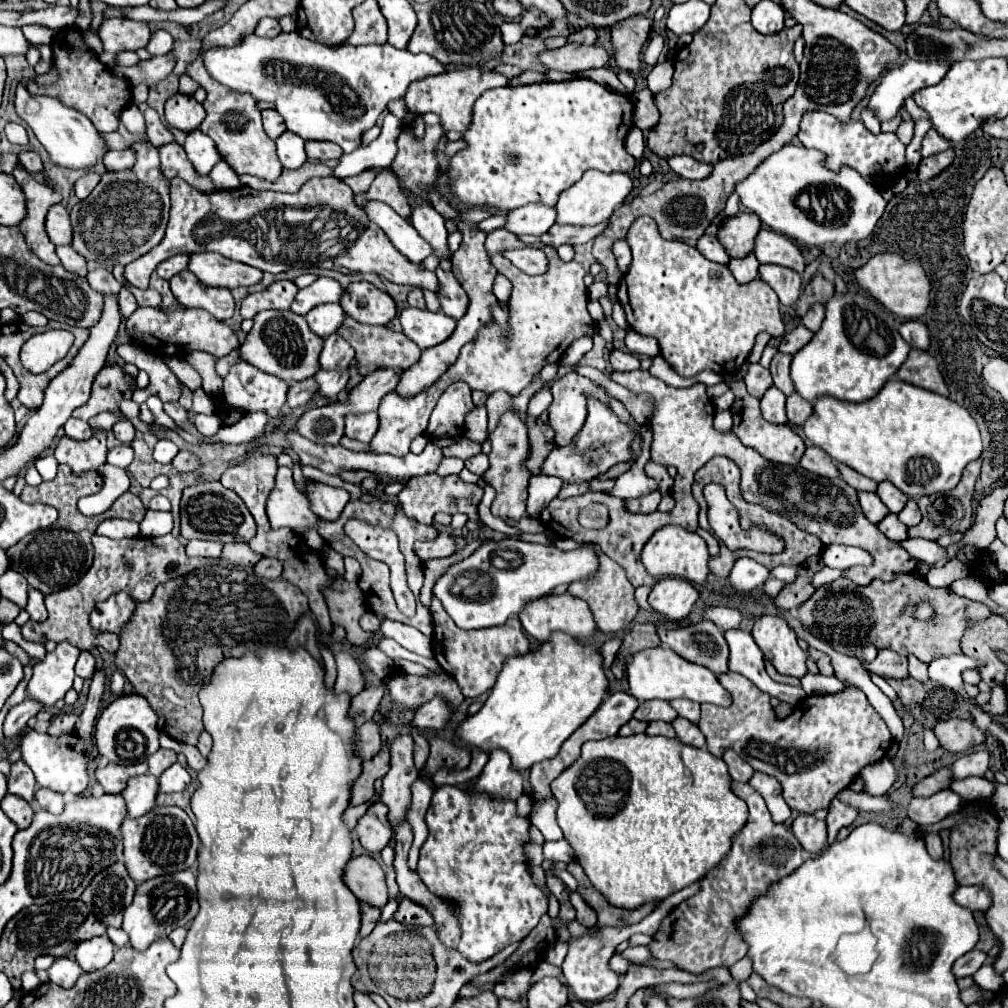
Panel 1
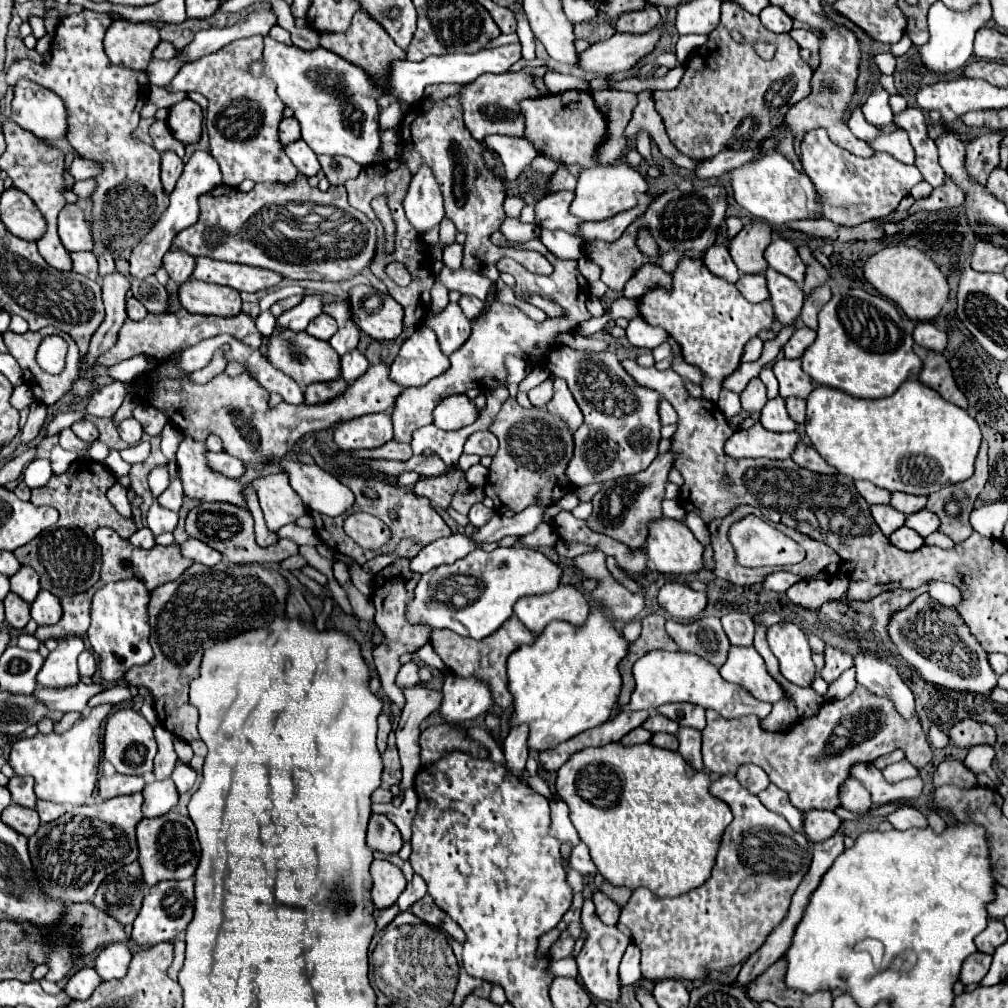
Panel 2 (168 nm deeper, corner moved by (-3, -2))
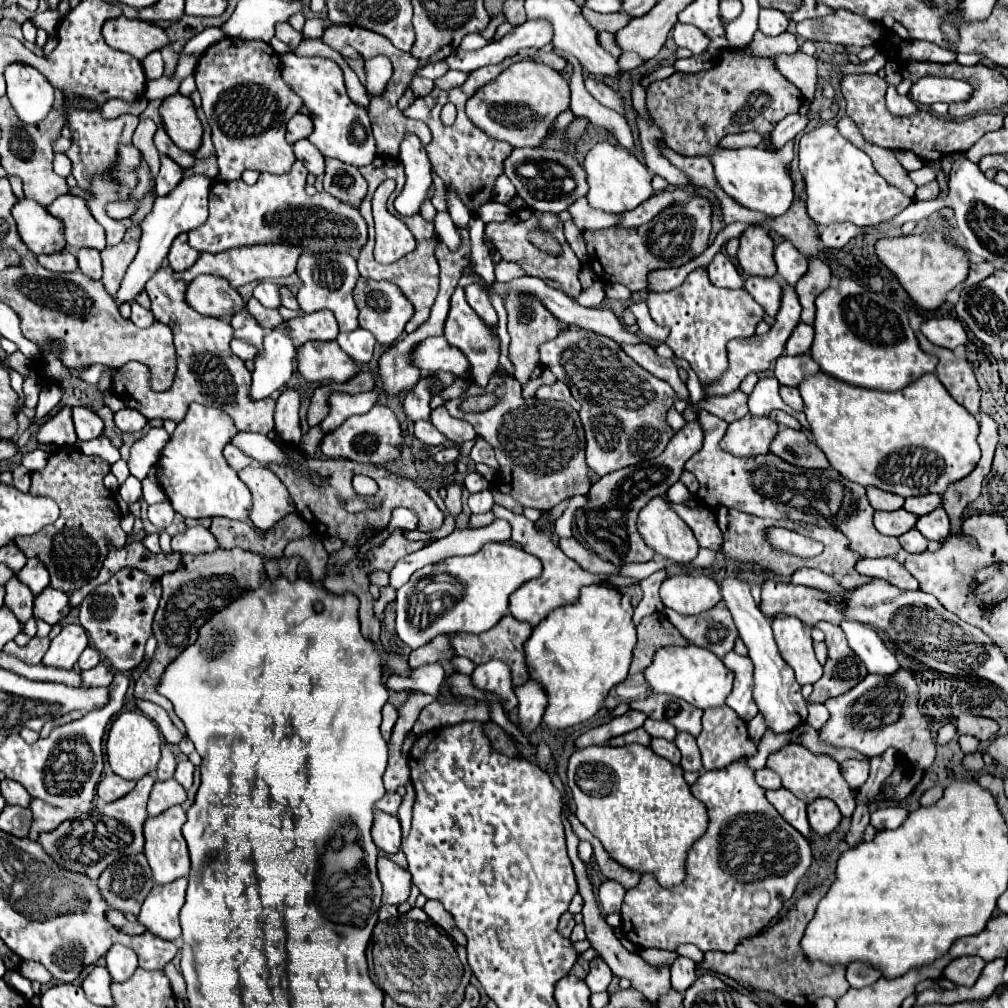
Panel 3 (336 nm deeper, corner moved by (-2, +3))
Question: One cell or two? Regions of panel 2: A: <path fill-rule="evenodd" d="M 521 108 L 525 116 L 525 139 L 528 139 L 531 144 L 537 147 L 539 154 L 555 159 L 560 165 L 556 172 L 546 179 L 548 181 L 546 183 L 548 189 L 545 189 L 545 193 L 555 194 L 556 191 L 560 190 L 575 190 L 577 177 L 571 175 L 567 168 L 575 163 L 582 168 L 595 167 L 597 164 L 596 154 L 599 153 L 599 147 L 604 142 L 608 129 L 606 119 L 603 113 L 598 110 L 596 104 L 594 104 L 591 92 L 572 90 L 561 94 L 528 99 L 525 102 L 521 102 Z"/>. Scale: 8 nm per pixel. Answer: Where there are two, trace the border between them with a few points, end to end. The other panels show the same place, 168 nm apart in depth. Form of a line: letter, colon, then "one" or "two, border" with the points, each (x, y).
A: one

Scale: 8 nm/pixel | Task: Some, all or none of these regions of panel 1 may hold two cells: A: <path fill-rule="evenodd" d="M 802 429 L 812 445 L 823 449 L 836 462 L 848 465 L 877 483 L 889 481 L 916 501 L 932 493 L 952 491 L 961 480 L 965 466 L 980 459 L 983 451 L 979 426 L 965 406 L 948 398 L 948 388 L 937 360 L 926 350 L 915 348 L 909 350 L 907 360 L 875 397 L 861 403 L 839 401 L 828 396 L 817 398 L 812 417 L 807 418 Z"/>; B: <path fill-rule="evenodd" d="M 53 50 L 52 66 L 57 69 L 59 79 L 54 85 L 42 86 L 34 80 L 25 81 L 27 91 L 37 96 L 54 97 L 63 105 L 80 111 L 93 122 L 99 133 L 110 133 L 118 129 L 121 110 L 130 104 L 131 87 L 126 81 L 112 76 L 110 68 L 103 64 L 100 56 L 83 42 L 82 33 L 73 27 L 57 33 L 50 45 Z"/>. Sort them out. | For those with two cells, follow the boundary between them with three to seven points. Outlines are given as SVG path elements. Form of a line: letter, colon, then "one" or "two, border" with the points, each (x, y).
A: two, border (893, 377), (920, 386), (947, 396)
B: one

